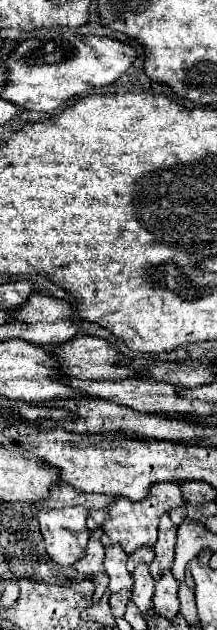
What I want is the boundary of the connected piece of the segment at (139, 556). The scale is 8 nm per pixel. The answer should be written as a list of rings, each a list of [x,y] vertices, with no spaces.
[[[141,549],[141,551],[135,551],[135,553],[129,557],[127,567],[129,567],[129,571],[133,571],[135,565],[139,565],[139,563],[151,563],[153,557],[155,557],[153,549]]]

